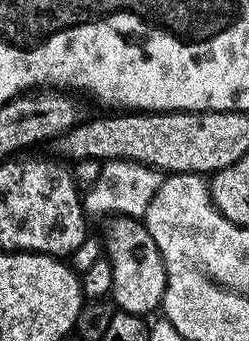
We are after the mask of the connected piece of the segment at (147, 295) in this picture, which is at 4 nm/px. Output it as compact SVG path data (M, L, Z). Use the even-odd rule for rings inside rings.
M115 215L104 233L104 256L112 266L112 290L110 296L123 312L145 317L159 307L166 289L166 267L162 261L152 234L148 234L145 223L132 216Z

